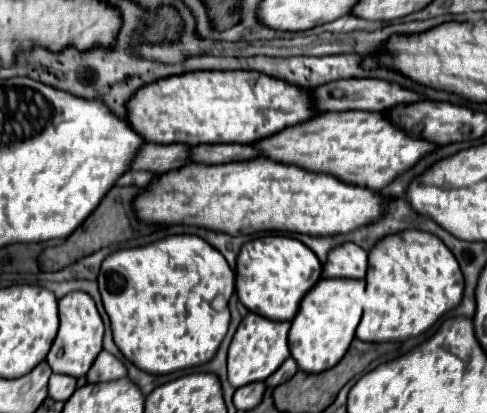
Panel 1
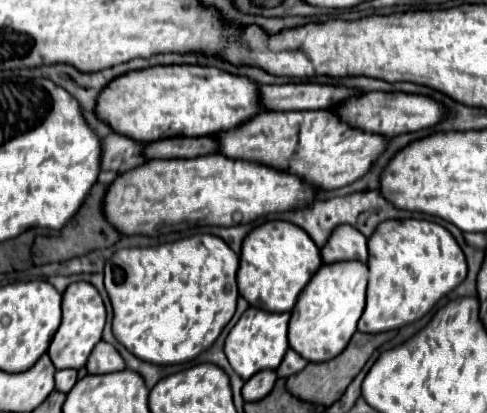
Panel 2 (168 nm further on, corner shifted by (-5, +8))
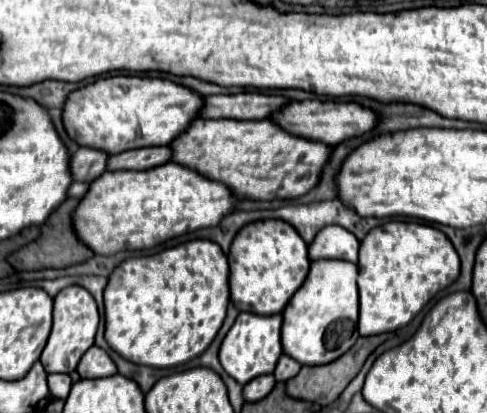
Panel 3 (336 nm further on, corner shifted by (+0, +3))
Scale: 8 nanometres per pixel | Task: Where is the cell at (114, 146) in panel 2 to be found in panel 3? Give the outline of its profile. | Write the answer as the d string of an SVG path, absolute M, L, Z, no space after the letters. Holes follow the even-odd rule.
M79 147L79 151L73 155L73 161L71 161L73 179L85 181L85 183L95 181L99 175L107 171L107 161L109 161L109 155L105 151Z

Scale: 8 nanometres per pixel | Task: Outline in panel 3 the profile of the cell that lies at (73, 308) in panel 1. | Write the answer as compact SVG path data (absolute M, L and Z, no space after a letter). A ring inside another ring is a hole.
M65 287L59 291L59 295L53 299L53 329L49 335L49 341L41 353L41 363L45 365L47 373L73 373L77 369L79 359L83 353L93 345L97 325L99 325L99 313L97 303L91 297L91 293L83 287Z

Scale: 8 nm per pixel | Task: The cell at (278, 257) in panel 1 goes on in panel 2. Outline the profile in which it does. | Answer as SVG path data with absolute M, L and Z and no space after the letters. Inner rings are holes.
M268 220L256 226L242 242L238 290L240 296L254 308L262 308L266 312L290 312L298 294L320 266L320 250L310 236L302 232L302 228L286 220Z

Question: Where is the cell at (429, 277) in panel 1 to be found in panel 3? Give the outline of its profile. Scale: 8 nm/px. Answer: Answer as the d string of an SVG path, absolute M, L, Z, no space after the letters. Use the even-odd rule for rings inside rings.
M389 221L371 229L359 249L359 335L405 327L435 293L459 277L459 255L445 233L419 223Z

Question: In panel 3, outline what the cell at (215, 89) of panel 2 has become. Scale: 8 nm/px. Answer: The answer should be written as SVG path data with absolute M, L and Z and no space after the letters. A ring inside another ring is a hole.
M107 77L77 89L65 103L63 123L79 145L89 145L105 153L121 153L125 149L171 145L189 125L199 119L205 97L185 85L161 77Z

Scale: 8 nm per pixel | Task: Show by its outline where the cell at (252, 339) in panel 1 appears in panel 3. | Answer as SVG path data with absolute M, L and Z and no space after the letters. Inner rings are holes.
M239 313L237 321L225 335L219 349L219 361L223 369L241 385L249 383L251 379L259 375L273 373L279 357L283 355L279 331L281 331L281 315L263 317L263 315L253 315L253 313Z

